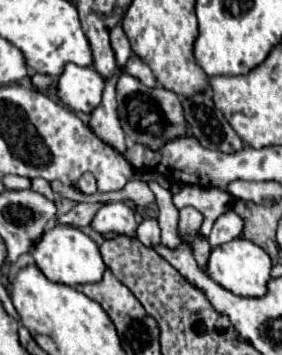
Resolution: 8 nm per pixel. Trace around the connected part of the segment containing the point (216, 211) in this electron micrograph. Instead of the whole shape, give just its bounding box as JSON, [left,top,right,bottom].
[173,184,233,238]

